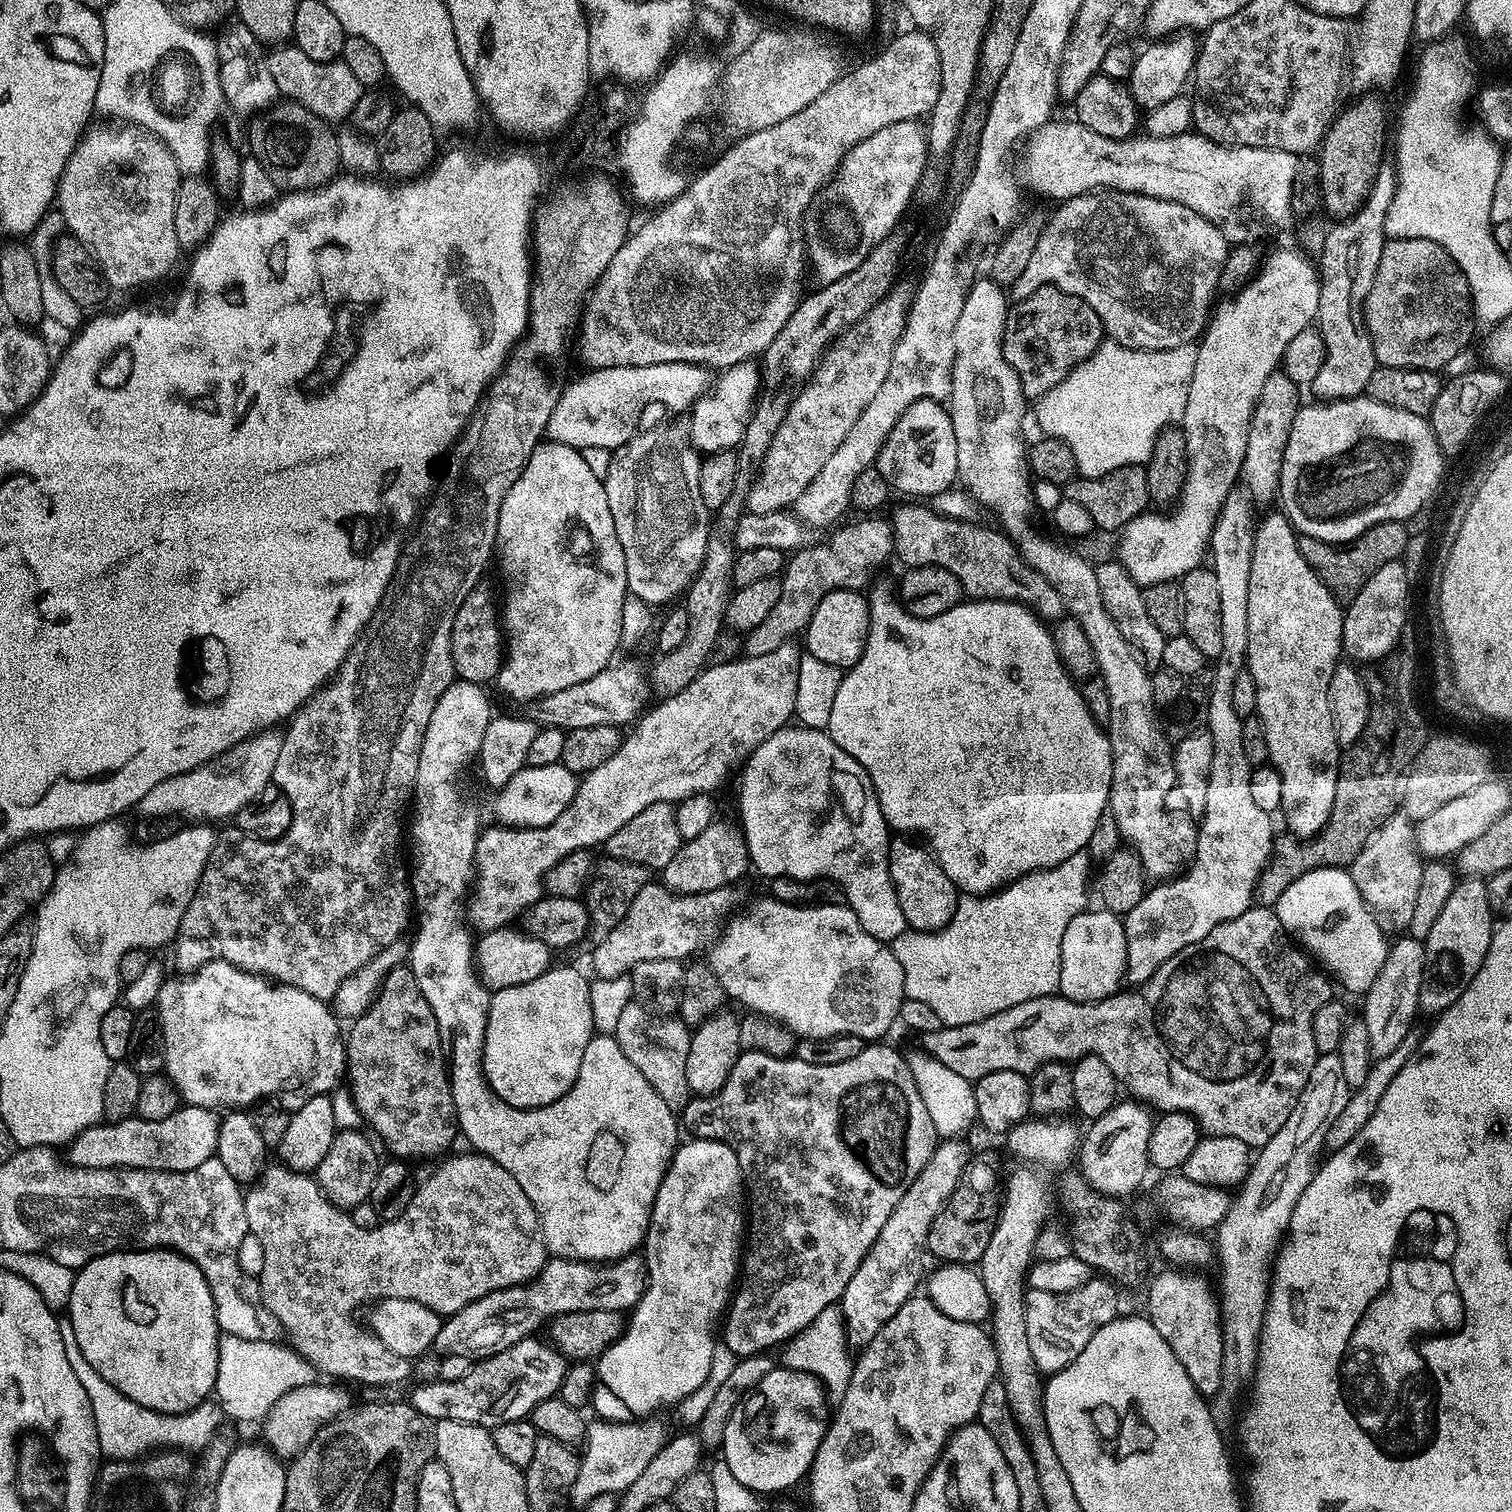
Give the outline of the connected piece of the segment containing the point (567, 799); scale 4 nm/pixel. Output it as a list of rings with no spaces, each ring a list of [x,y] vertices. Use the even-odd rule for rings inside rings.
[[[561,763],[519,768],[510,778],[510,782],[506,782],[506,786],[502,786],[495,793],[496,816],[500,819],[497,821],[506,828],[546,826],[554,822],[554,818],[558,818],[558,814],[562,814],[566,806],[570,806],[577,783],[577,773],[566,770],[566,766]]]

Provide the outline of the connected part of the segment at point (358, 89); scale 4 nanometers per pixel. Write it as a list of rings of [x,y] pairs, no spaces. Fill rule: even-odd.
[[[295,46],[273,47],[267,53],[267,58],[270,75],[274,77],[274,86],[278,86],[280,96],[285,101],[301,104],[306,110],[318,114],[318,118],[323,120],[347,121],[352,115],[358,98],[366,91],[365,85],[360,84],[358,78],[354,78],[350,66],[346,66],[341,59],[314,62],[314,58],[302,54],[302,50]]]

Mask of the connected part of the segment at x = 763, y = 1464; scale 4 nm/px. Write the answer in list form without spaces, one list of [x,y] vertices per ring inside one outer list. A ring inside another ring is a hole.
[[[783,1366],[773,1367],[766,1378],[758,1381],[755,1388],[744,1395],[730,1414],[730,1422],[726,1422],[722,1445],[722,1459],[730,1466],[731,1473],[742,1486],[755,1494],[784,1492],[807,1477],[814,1462],[814,1454],[830,1423],[830,1404],[828,1408],[827,1398],[826,1389],[819,1377],[811,1372],[799,1372]]]

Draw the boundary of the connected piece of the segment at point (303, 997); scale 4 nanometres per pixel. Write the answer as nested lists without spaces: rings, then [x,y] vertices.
[[[211,960],[209,964],[204,964],[197,972],[185,975],[183,978],[176,978],[180,980],[172,980],[172,978],[165,979],[164,984],[160,987],[160,993],[158,994],[158,998],[156,999],[154,1008],[158,1013],[158,1019],[160,1021],[162,1038],[165,1042],[165,1062],[163,1071],[166,1073],[169,1080],[171,1080],[172,1085],[176,1087],[176,1092],[179,1094],[181,1101],[185,1105],[194,1107],[194,1108],[210,1108],[213,1110],[224,1108],[223,1110],[240,1110],[245,1106],[252,1106],[257,1103],[261,1098],[271,1098],[275,1103],[278,1103],[283,1106],[283,1108],[289,1110],[295,1110],[297,1108],[302,1107],[306,1102],[310,1102],[310,1098],[314,1098],[315,1096],[327,1096],[329,1094],[335,1093],[336,1083],[343,1081],[346,1076],[346,1040],[342,1035],[342,1028],[340,1032],[340,1024],[341,1021],[338,1019],[335,1011],[325,1001],[319,1000],[318,998],[314,998],[310,994],[306,994],[302,990],[298,990],[294,986],[290,986],[289,984],[277,984],[263,976],[256,976],[253,972],[243,972],[241,968],[238,966],[234,966],[230,962],[226,962],[225,960]]]

